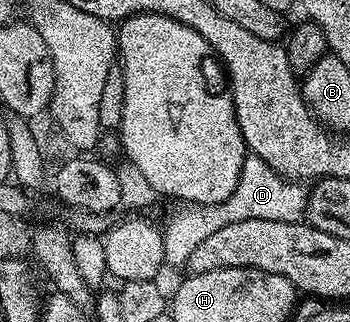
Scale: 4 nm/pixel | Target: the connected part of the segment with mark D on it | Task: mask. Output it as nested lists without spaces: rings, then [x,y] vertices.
[[[249,153],[242,164],[242,172],[238,176],[238,188],[234,188],[234,192],[226,200],[222,200],[213,206],[198,206],[195,204],[184,204],[168,218],[168,223],[163,223],[164,232],[164,260],[169,267],[181,266],[187,267],[190,260],[190,252],[194,252],[194,248],[198,248],[198,244],[202,244],[202,240],[206,240],[214,232],[218,232],[218,228],[226,228],[226,224],[238,224],[238,220],[282,220],[283,222],[298,222],[304,218],[306,212],[306,204],[308,203],[308,190],[305,189],[299,181],[283,178],[278,172],[274,172],[274,168],[270,168],[270,164],[266,164],[266,160],[262,160],[258,155]]]

